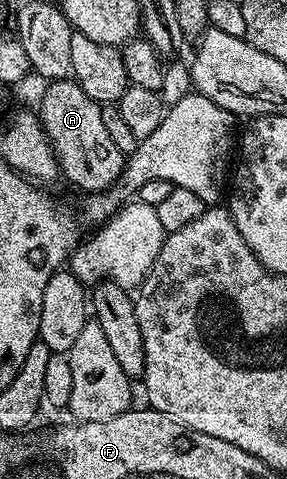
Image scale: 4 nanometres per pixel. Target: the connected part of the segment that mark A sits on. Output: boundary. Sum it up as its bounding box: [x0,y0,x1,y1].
[38,79,126,193]

